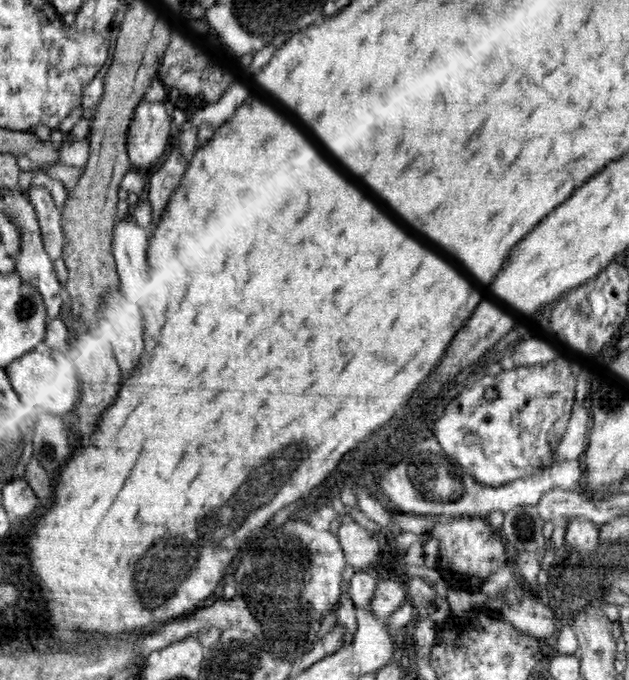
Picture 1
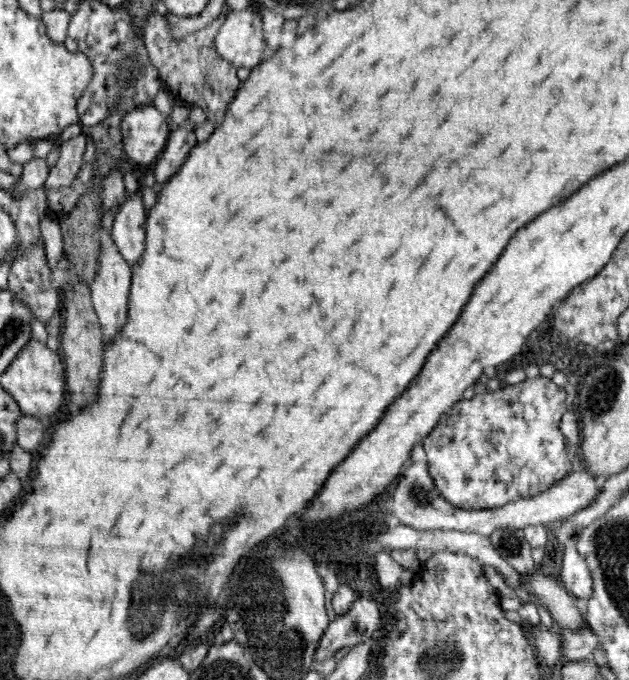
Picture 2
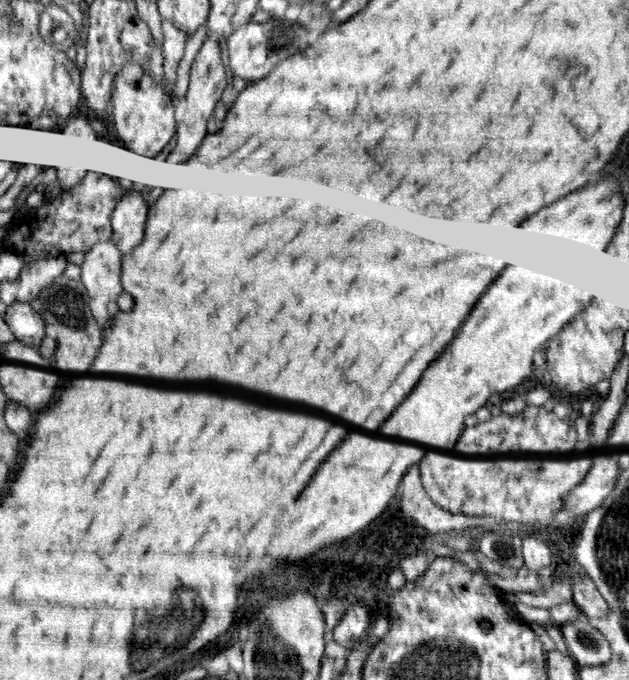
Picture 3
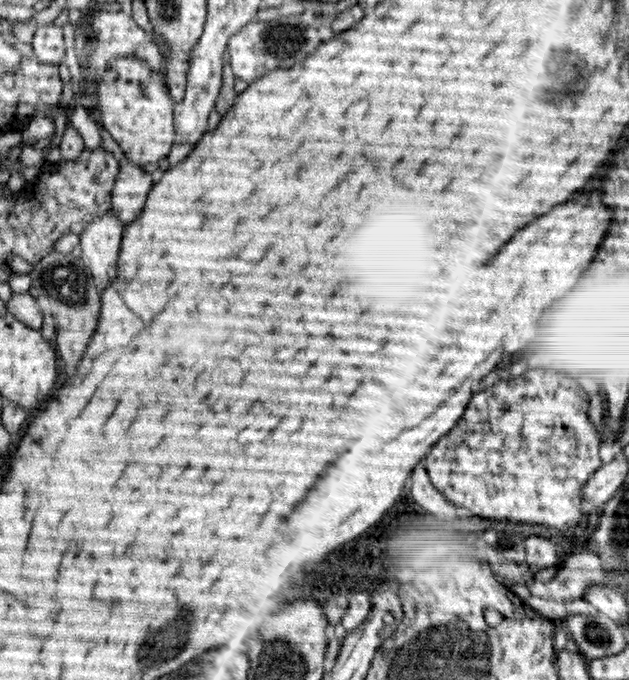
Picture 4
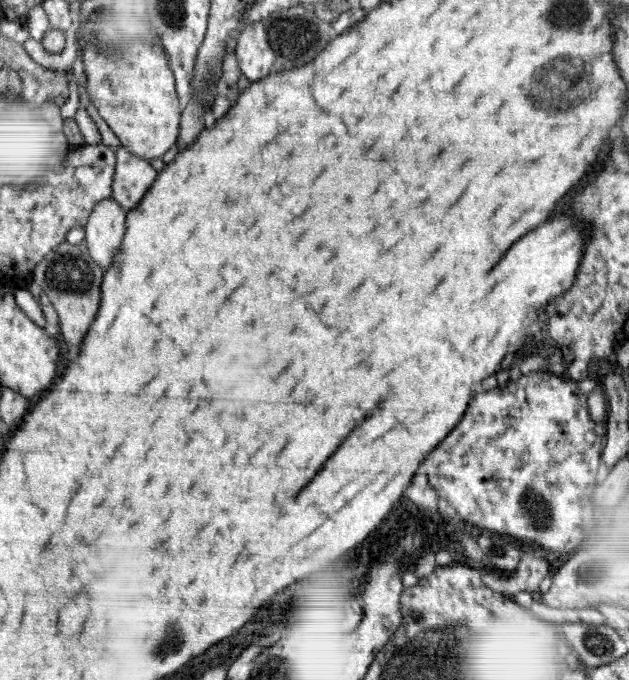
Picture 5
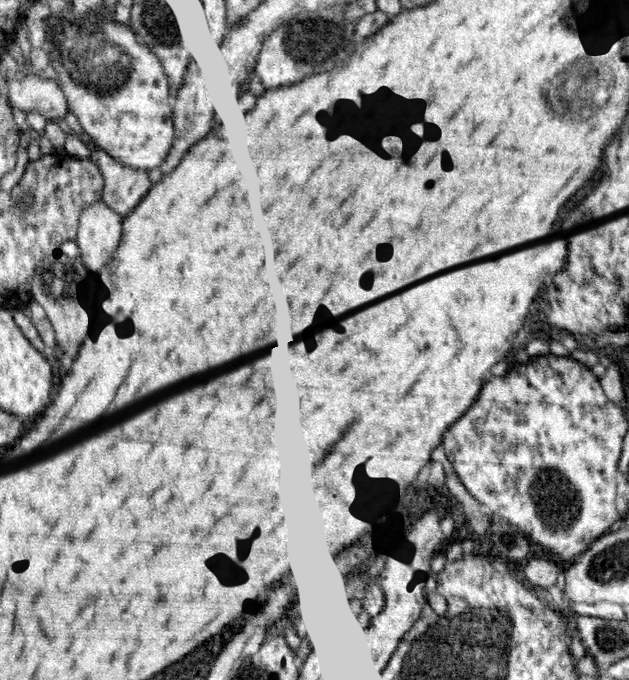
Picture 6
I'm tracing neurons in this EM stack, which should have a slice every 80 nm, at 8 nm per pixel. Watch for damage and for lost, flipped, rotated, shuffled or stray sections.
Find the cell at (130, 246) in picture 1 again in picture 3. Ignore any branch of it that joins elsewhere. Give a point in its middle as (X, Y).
(128, 223)

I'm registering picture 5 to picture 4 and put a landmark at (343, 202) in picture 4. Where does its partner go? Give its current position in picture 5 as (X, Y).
(346, 196)

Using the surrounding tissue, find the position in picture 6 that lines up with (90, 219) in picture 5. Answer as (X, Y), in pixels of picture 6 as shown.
(81, 231)

